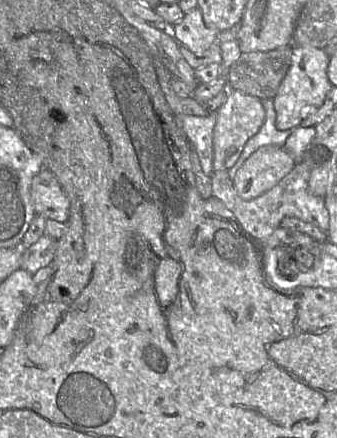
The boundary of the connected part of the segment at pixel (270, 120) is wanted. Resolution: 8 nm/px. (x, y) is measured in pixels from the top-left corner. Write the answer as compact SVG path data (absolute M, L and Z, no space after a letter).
M262 99L262 104L266 112L265 121L260 130L246 142L235 165L228 170L228 175L232 181L244 162L256 150L267 145L283 147L292 132L292 130L281 131L276 128L276 110L274 108L273 99Z

